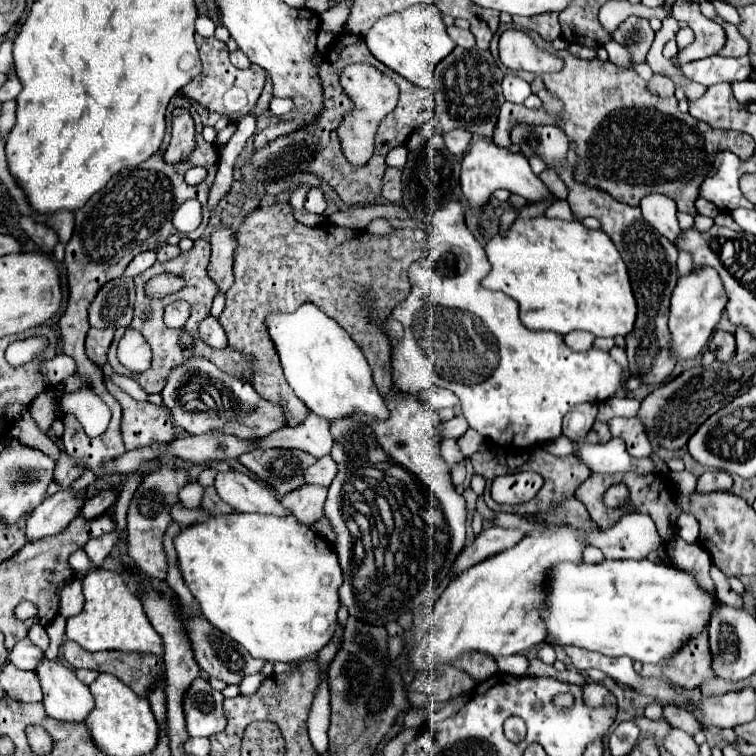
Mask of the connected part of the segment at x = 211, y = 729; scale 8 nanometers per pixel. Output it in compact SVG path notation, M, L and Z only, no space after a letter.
M197 678L185 694L185 720L189 736L213 736L225 728L223 694L215 692L207 680Z

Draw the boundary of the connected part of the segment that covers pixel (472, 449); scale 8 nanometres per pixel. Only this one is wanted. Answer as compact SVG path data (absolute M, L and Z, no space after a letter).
M469 428L469 430L459 438L459 448L461 448L463 456L469 458L471 454L485 450L485 438L481 438L475 430Z

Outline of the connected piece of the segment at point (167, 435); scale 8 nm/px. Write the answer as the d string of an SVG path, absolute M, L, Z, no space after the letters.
M103 376L103 380L109 394L123 408L121 434L123 434L125 450L159 446L175 438L175 428L167 408L149 404L149 402L137 402L129 394L119 390L107 376Z

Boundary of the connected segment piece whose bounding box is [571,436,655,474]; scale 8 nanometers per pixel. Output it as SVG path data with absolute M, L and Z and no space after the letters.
M585 436L571 440L575 446L575 454L593 470L593 472L639 472L651 474L655 466L649 458L633 458L627 454L625 442L621 438L613 437L603 444L591 444Z

